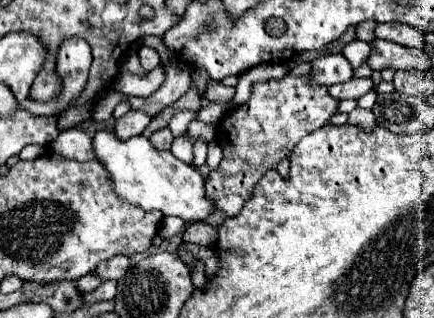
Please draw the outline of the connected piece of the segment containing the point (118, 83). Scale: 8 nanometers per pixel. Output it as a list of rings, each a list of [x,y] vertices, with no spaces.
[[[159,65],[145,76],[123,72],[115,80],[115,90],[123,94],[146,98],[157,91],[165,80],[164,66]]]

